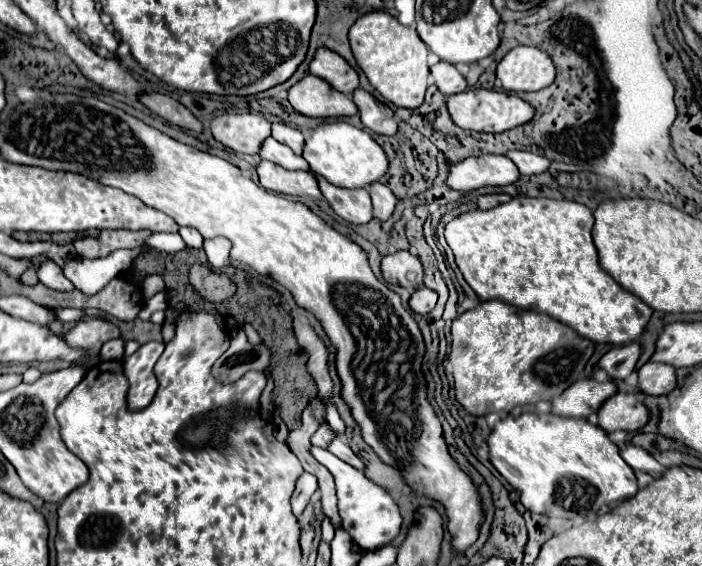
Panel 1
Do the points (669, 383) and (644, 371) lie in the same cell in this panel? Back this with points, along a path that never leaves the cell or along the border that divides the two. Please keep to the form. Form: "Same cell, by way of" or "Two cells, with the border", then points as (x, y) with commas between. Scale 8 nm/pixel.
Same cell, by way of (659, 371)

